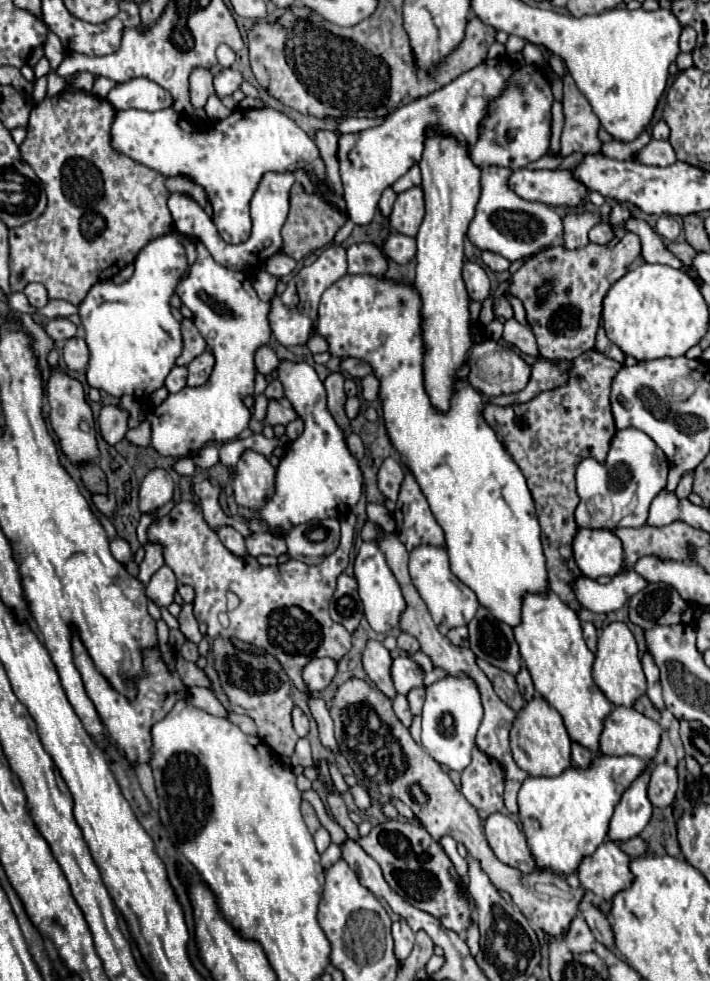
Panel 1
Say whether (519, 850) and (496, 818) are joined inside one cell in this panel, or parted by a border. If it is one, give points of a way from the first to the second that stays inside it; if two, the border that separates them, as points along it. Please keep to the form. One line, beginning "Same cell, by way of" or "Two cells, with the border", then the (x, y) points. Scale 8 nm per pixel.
Same cell, by way of (506, 835)

